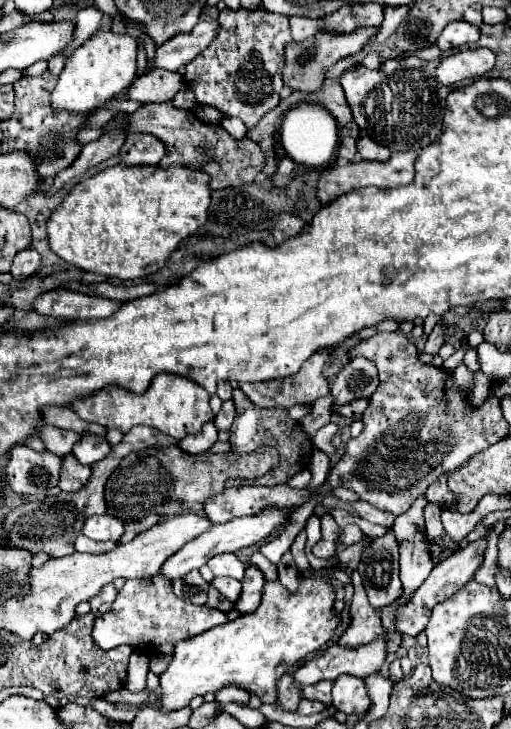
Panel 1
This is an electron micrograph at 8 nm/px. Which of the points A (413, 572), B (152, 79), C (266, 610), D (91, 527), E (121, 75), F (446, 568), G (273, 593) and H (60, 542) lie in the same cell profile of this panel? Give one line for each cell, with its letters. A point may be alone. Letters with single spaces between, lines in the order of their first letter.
A
B
C G
D
E
F
H

